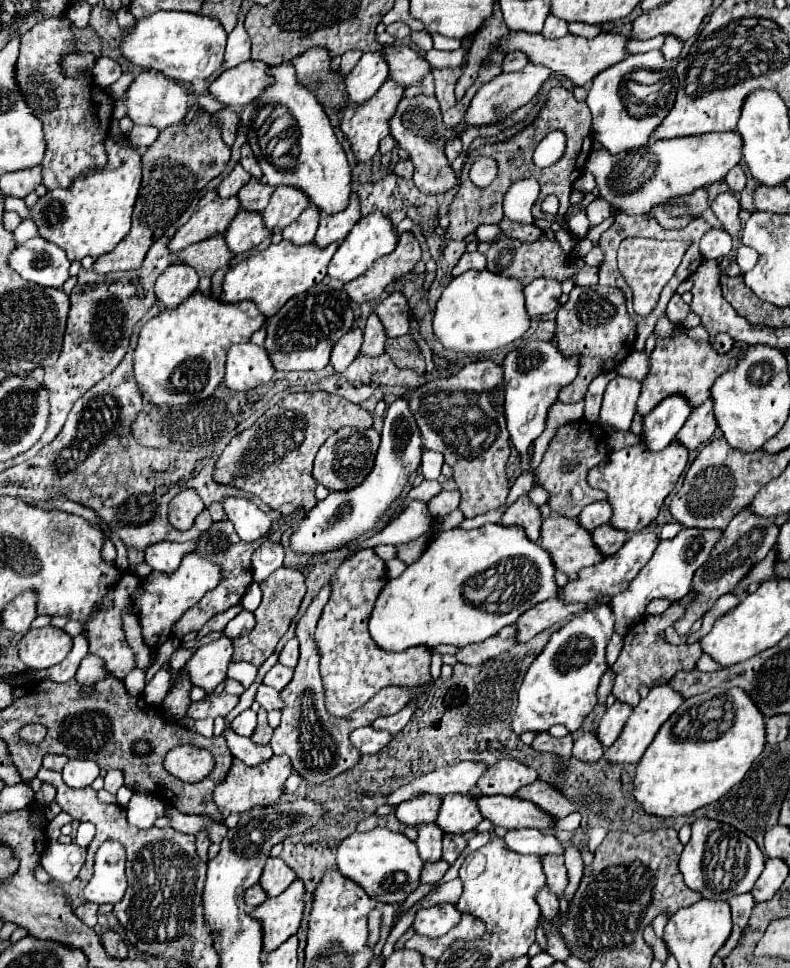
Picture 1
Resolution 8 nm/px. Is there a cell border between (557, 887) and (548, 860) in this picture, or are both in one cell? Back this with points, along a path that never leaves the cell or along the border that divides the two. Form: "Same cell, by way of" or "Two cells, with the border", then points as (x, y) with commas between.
Same cell, by way of (560, 878)

